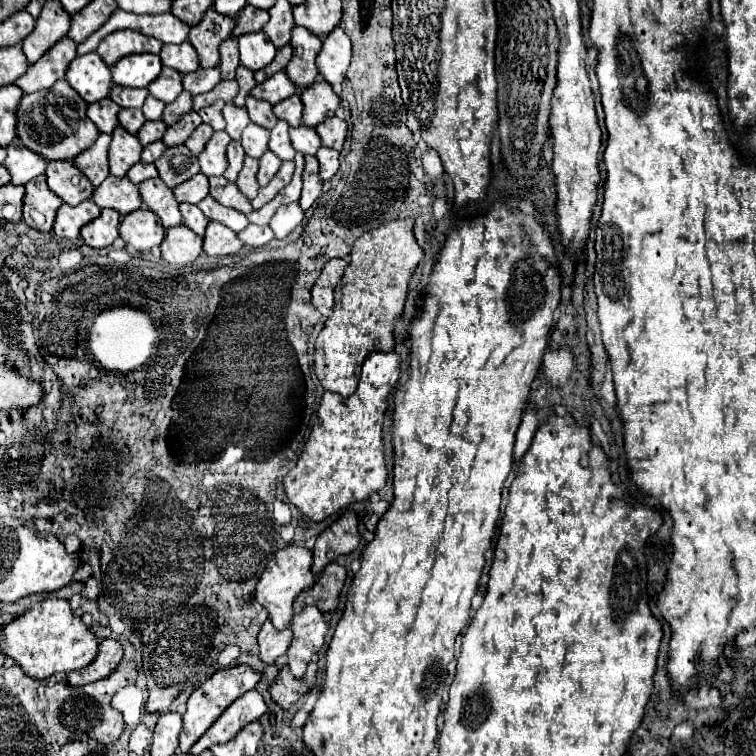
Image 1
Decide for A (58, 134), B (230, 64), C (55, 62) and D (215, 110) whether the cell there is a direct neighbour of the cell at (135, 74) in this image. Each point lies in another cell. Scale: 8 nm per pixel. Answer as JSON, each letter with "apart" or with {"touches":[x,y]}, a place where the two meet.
{"A":"apart","B":"apart","C":"apart","D":"apart"}

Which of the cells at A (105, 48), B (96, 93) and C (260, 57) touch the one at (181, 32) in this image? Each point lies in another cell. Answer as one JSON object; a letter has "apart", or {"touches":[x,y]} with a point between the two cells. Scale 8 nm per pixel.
{"A":{"touches":[130,29]},"B":{"touches":[86,53]},"C":"apart"}

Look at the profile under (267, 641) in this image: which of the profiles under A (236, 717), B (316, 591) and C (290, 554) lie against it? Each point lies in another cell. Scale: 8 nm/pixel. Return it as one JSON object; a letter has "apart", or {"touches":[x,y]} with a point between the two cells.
{"A":"apart","B":"apart","C":{"touches":[275,626]}}

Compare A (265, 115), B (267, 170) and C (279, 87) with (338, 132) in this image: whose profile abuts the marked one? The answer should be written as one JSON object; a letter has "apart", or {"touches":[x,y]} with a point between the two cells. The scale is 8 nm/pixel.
{"A":"apart","B":"apart","C":"apart"}

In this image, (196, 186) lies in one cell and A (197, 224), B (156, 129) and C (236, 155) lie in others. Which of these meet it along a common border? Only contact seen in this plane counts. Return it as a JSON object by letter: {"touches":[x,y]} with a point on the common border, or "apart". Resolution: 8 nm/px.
{"A":{"touches":[188,203]},"B":"apart","C":"apart"}

